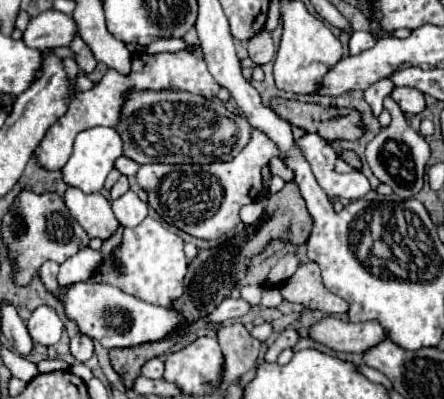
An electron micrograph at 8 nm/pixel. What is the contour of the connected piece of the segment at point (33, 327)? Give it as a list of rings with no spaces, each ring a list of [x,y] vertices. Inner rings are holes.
[[[42,305],[38,307],[30,319],[28,319],[28,333],[32,337],[34,343],[38,345],[44,345],[44,347],[50,347],[50,345],[56,345],[60,341],[60,335],[62,335],[62,321],[60,317],[56,315],[54,309]]]

